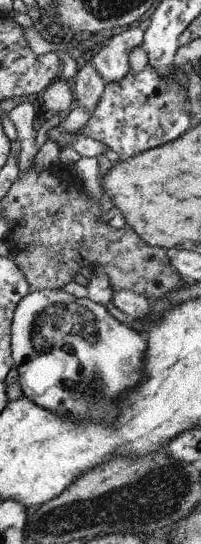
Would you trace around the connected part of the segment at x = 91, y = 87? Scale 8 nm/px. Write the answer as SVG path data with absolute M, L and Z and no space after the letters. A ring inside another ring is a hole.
M90 62L76 71L71 80L71 91L73 92L76 106L84 107L90 113L94 110L97 100L103 93L103 86L106 84L103 78L93 69Z

